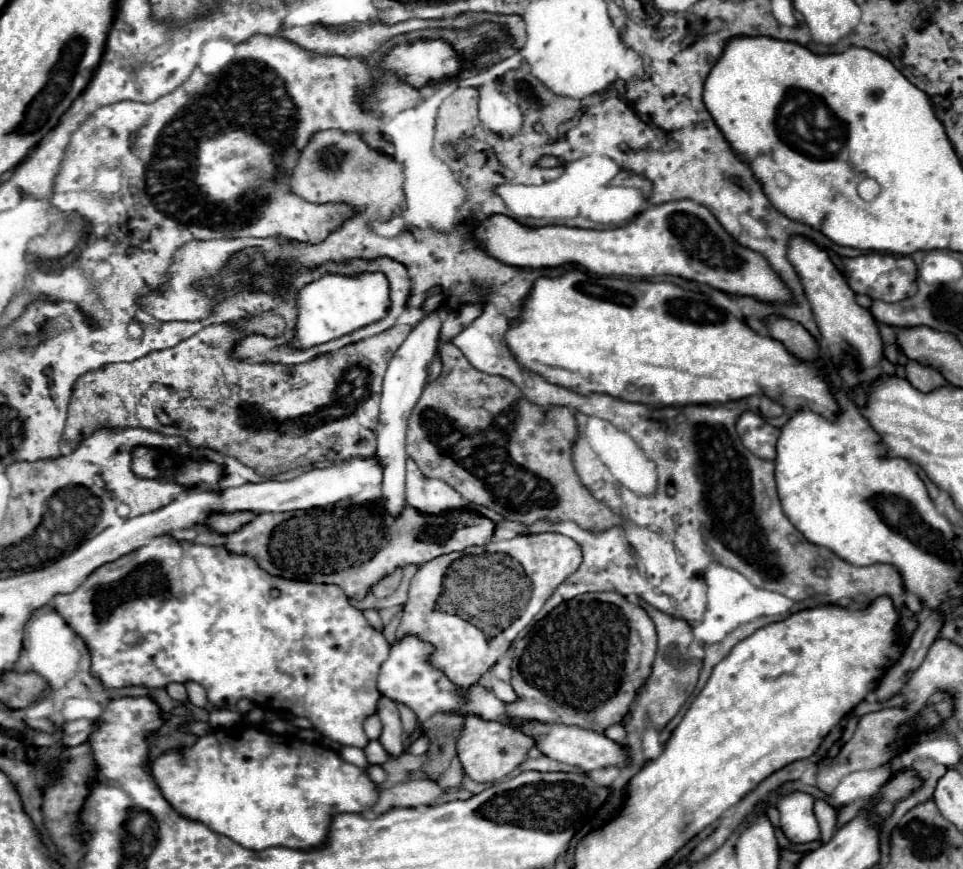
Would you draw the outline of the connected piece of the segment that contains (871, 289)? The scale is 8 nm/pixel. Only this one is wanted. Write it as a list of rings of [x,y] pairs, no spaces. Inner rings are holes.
[[[867,253],[859,257],[841,257],[843,277],[855,293],[869,295],[871,299],[895,303],[903,301],[917,291],[917,265],[911,257],[891,253]]]

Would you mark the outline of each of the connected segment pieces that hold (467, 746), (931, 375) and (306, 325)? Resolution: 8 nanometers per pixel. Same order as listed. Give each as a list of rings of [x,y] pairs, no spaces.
[[[469,717],[463,725],[463,733],[457,743],[459,759],[465,767],[465,775],[477,783],[489,783],[495,785],[509,777],[511,771],[515,771],[525,759],[529,749],[535,747],[535,739],[527,737],[517,727],[503,727],[499,721],[483,721],[479,717]]]
[[[907,361],[905,373],[907,373],[909,383],[913,387],[917,387],[919,391],[925,391],[925,393],[927,391],[933,391],[937,387],[943,387],[947,383],[937,369],[927,367],[927,365],[921,365],[919,361]]]
[[[325,273],[317,281],[307,283],[303,289],[295,293],[297,331],[295,337],[289,341],[289,349],[305,351],[321,343],[349,335],[365,325],[383,319],[389,305],[391,305],[389,281],[383,273],[357,273],[357,275]]]

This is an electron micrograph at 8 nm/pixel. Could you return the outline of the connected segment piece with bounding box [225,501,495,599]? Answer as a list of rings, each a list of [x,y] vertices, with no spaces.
[[[373,501],[367,505],[331,505],[331,507],[315,507],[305,511],[285,511],[285,513],[261,513],[255,521],[247,523],[243,529],[227,535],[225,549],[235,555],[249,555],[257,561],[257,565],[285,579],[309,581],[309,583],[327,583],[339,585],[349,599],[363,599],[373,585],[377,585],[385,575],[391,575],[403,563],[423,565],[439,555],[465,551],[471,545],[483,547],[491,535],[495,533],[495,521],[475,513],[473,509],[453,509],[443,515],[419,513],[415,507],[407,505],[399,515],[387,515],[383,511],[383,503]]]

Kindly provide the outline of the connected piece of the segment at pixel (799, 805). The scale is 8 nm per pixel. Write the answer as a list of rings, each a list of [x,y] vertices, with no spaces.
[[[793,791],[777,799],[781,813],[781,829],[791,843],[809,843],[821,837],[819,825],[813,813],[815,799],[809,793]]]

